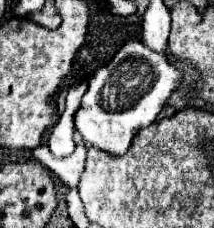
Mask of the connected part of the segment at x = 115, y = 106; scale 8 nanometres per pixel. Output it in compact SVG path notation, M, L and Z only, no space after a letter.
M129 40L111 62L101 66L89 80L89 90L75 114L75 126L79 128L83 142L107 154L125 156L133 136L155 122L167 98L179 86L179 78L181 72L165 54L149 50L139 40Z

